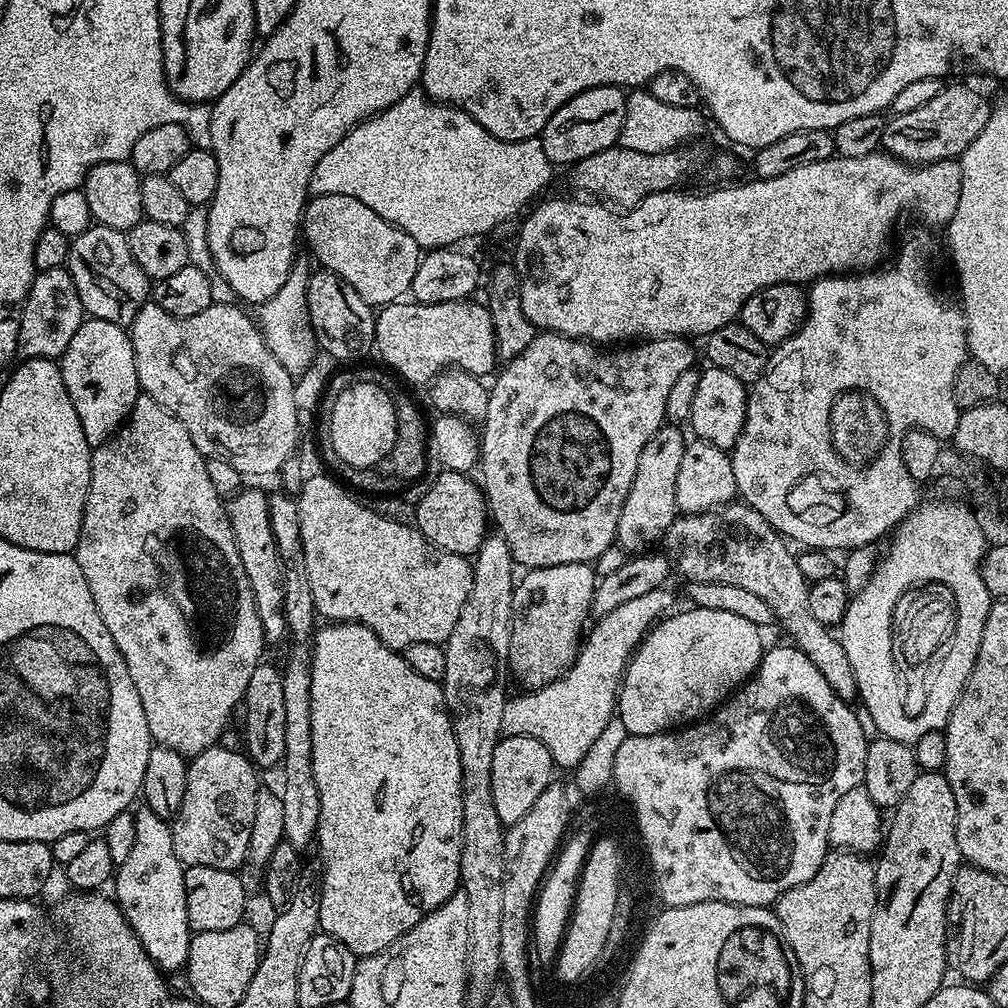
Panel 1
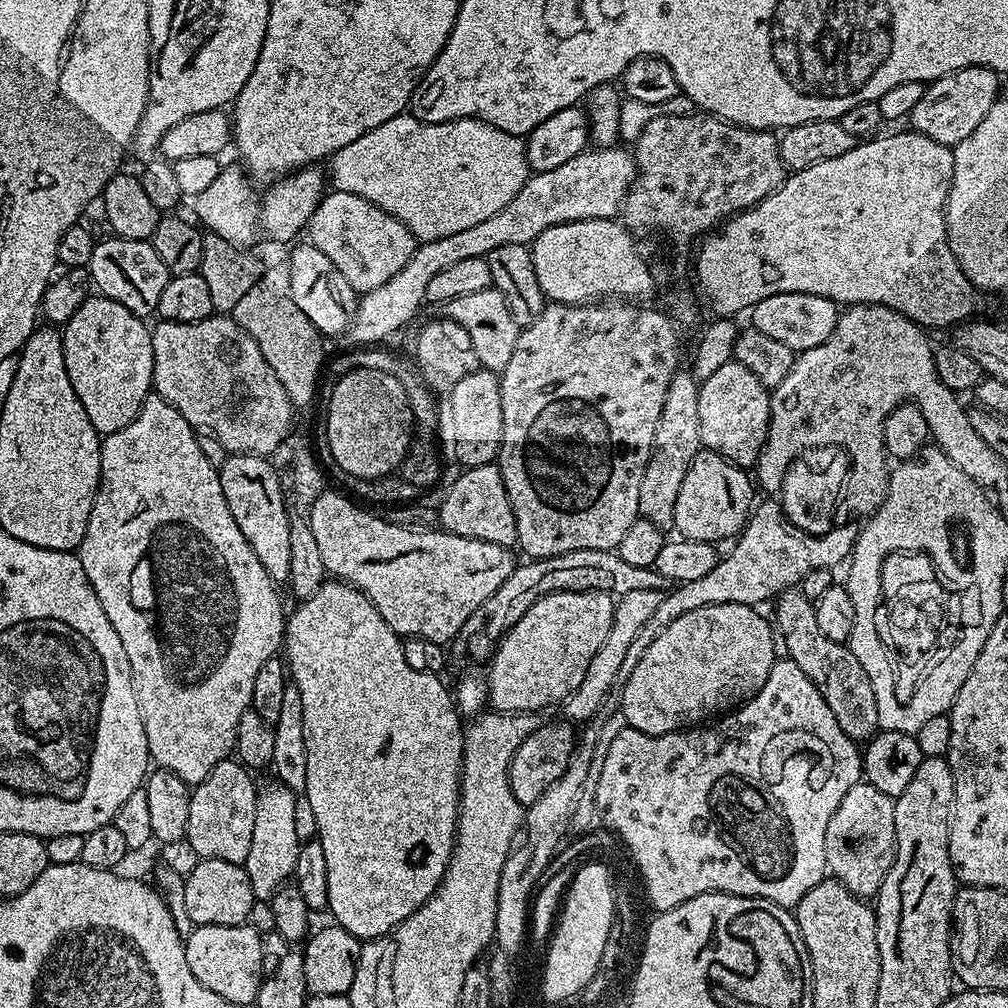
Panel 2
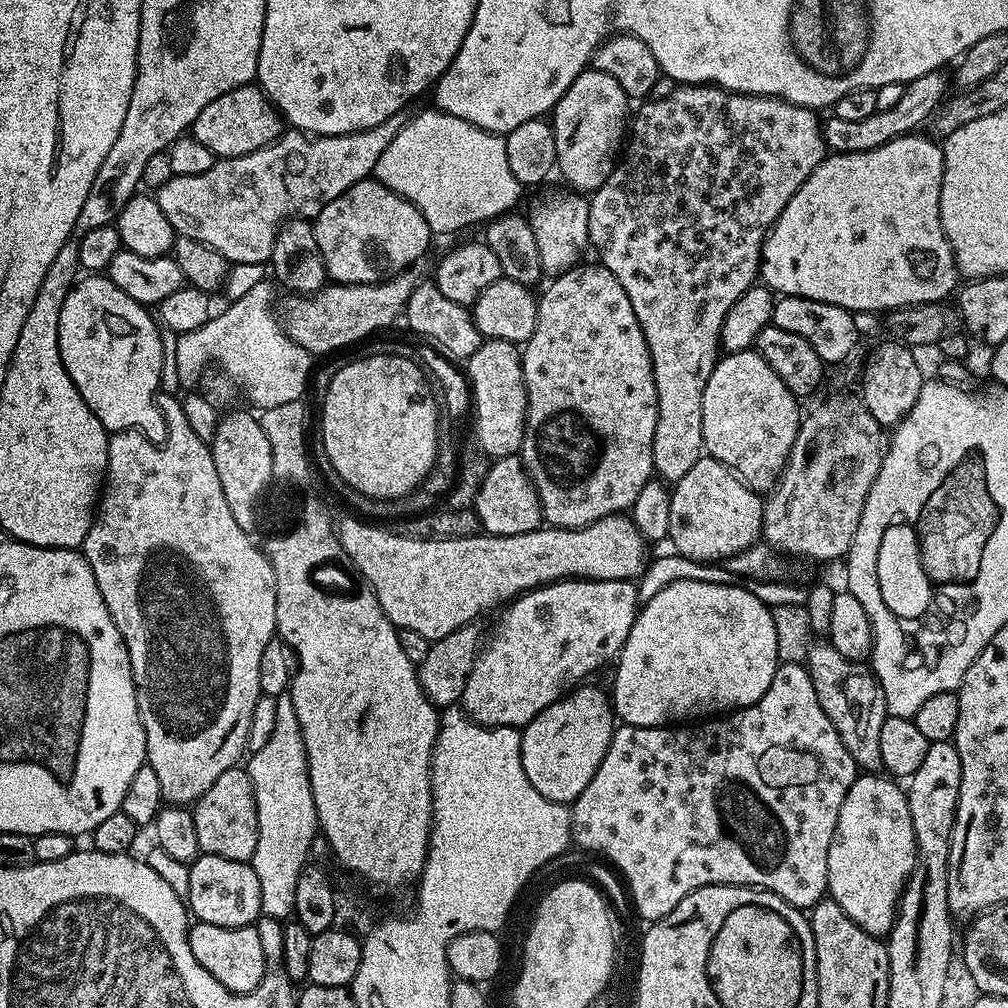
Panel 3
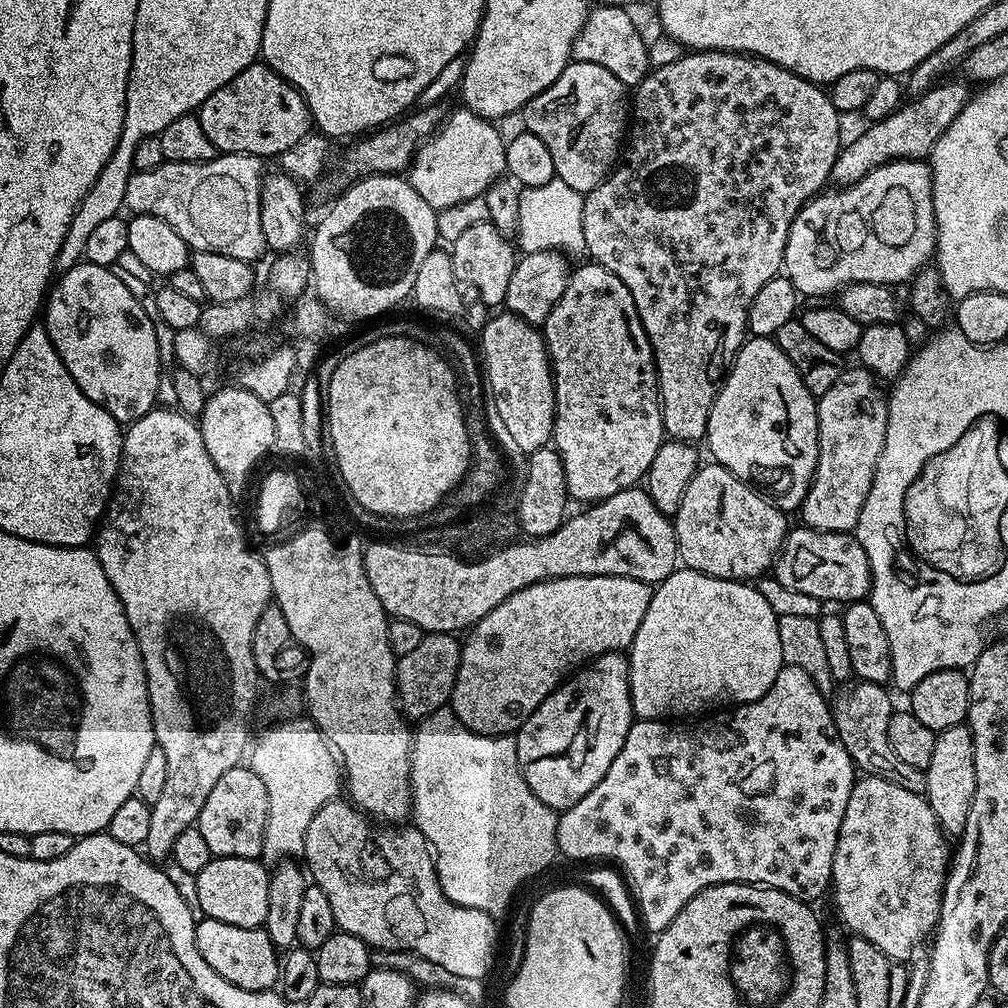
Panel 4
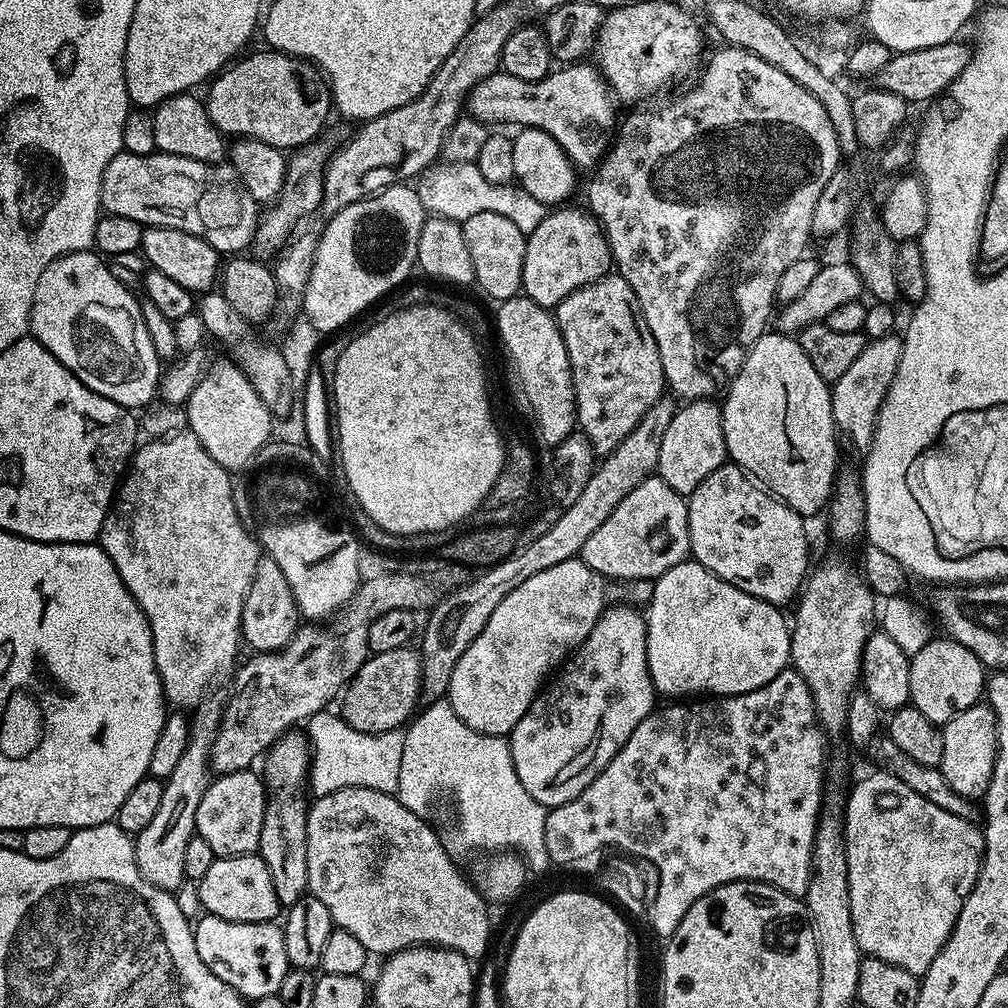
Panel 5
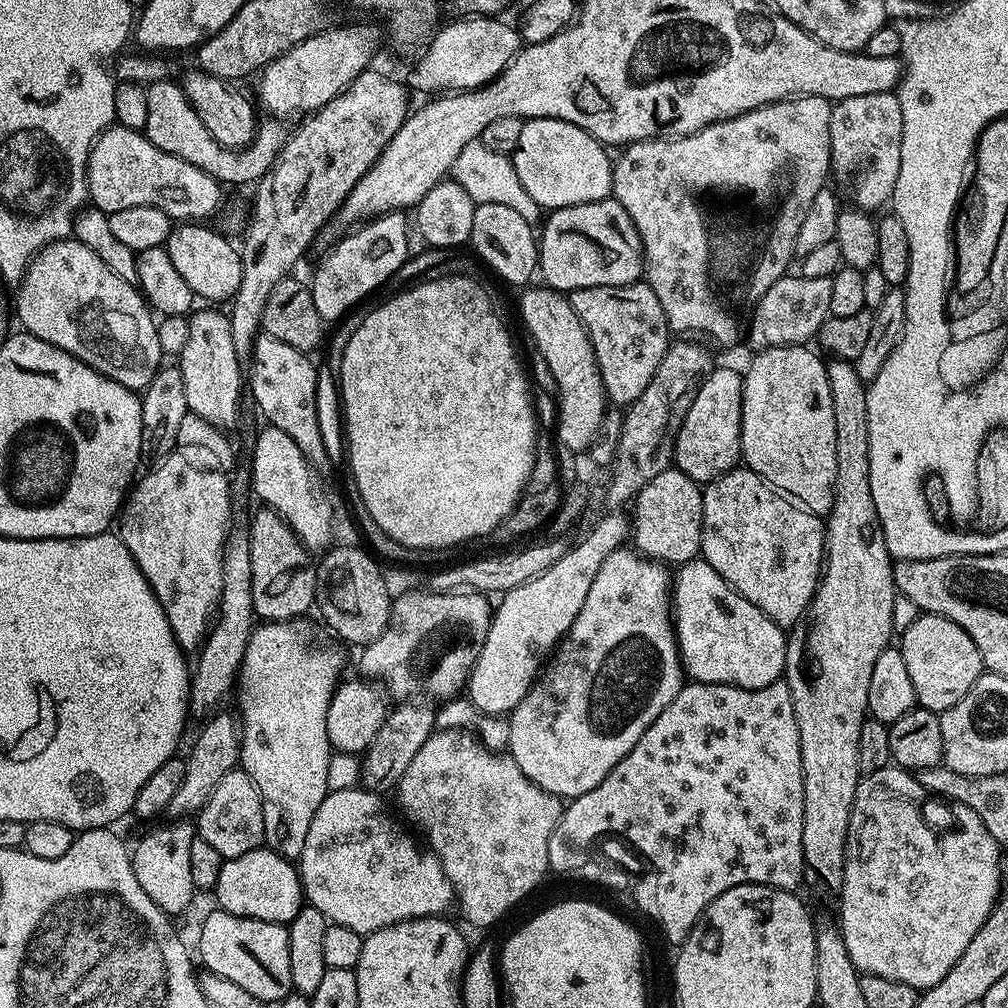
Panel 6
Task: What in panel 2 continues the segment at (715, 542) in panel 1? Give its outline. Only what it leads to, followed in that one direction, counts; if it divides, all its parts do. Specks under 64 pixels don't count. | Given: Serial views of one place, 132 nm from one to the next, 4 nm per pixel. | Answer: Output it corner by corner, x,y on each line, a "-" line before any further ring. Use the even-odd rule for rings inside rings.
785,590
775,597
776,620
774,628
782,641
787,659
794,661
802,669
802,674
818,686
818,694
826,698
826,706
830,706
834,718
838,718
838,726
846,735
857,742
867,742
876,735
880,728
878,722
878,698
874,698
874,686
870,678
866,678
866,670
862,670
862,662
854,658
847,644
830,642
822,629
818,627
816,606
807,600
799,590

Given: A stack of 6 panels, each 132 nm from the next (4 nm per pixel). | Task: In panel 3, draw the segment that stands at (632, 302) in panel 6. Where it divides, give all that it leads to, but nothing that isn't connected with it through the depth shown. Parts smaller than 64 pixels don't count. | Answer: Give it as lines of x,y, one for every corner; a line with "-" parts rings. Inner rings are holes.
599,262
584,263
577,263
575,268
561,272
544,293
539,293
534,334
530,334
527,344
523,345
520,361
524,371
524,437
518,455
536,488
543,523
553,528
585,528
607,516
627,513
642,486
646,486
646,482
654,476
652,447
658,422
658,390
654,386
650,350
646,346
642,326
638,326
638,318
634,318
634,306
630,306
630,298
626,298
626,290
622,290
618,278
614,278
614,274
610,274
610,270

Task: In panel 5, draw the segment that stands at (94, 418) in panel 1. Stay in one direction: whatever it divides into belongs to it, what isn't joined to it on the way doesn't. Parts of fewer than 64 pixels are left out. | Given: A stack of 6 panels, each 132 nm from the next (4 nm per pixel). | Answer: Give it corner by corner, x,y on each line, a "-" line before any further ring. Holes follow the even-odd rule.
92,250
68,252
50,262
50,266
42,270
42,278
38,278
38,287
34,289
30,332
90,390
118,402
123,408
143,409
157,399
162,361
158,354
154,354
154,345
150,343
150,334
146,331
146,322
142,318
142,310
138,310
134,292
104,263
105,257

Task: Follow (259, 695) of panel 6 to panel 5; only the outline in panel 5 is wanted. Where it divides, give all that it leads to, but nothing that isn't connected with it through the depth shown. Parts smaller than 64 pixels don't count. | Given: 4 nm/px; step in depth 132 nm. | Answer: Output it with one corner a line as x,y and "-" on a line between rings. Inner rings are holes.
293,730
285,732
263,757
262,779
266,785
268,805
262,822
259,856
270,870
274,894
282,906
299,902
308,892
308,867
306,866
306,822
308,808
303,792
309,783
310,749
307,735

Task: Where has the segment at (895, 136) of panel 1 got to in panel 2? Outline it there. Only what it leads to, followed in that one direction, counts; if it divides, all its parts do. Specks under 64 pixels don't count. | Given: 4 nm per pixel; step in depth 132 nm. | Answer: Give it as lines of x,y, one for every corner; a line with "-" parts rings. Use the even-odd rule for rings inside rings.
966,66
931,81
912,110
911,127
926,134
926,138
934,138
934,142
955,146
962,142
962,138
970,138
970,134
974,134
974,126
990,114
990,106
994,106
1001,95
1000,80
1001,77
992,68

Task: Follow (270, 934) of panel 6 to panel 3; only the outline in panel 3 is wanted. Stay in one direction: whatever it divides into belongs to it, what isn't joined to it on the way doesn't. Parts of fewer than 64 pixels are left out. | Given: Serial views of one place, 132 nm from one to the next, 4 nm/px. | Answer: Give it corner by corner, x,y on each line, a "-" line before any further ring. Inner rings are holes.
199,922
188,929
190,950
196,961
226,990
231,992
252,992
264,981
266,965
264,965
264,944
260,941
259,927
227,928
226,926
210,926

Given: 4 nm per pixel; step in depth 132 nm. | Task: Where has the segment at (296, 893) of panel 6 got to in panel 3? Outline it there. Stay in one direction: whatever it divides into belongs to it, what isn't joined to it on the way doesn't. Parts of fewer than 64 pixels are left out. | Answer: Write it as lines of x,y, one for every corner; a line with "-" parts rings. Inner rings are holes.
201,854
192,861
187,872
186,907
199,923
246,928
255,925
256,919
261,919
262,890
259,889
258,875
251,863

